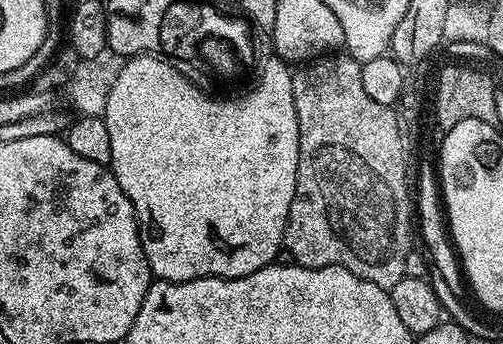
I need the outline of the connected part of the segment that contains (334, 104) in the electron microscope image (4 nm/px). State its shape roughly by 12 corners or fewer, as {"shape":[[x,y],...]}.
{"shape":[[351,56],[292,76],[284,246],[390,292],[414,249],[401,119]]}

